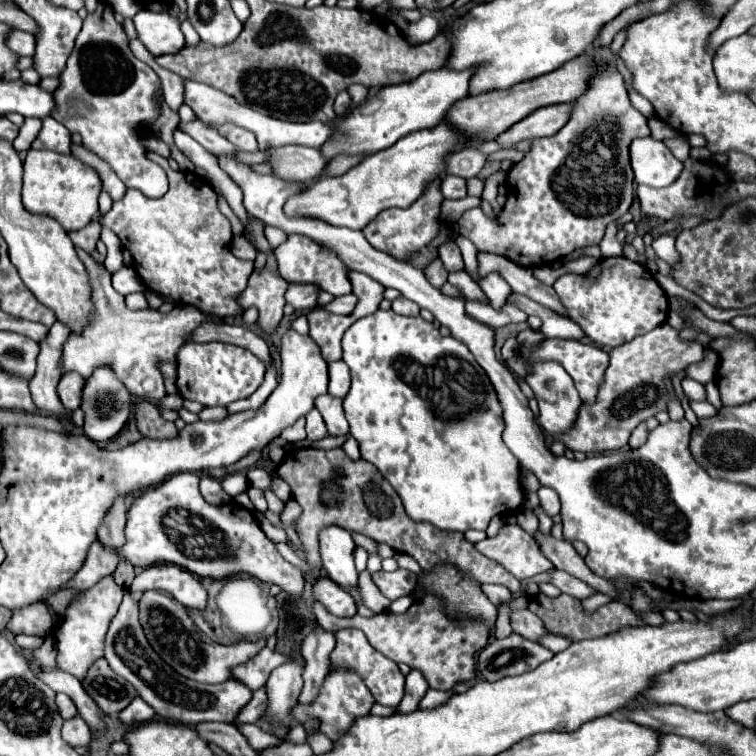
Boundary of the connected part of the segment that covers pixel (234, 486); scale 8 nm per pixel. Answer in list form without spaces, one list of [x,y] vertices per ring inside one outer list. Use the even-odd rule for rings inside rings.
[[[235,472],[235,474],[227,474],[227,476],[223,476],[221,486],[223,486],[223,490],[225,490],[231,498],[235,498],[237,494],[245,492],[249,484],[247,484],[247,476],[245,476],[245,472]]]

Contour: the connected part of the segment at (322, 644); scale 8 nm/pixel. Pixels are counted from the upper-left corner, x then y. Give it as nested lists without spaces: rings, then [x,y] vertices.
[[[317,628],[313,634],[309,634],[309,638],[305,638],[301,654],[307,666],[303,670],[303,690],[299,696],[299,704],[311,704],[317,698],[319,688],[329,674],[329,654],[333,652],[333,648],[335,636],[327,630]]]

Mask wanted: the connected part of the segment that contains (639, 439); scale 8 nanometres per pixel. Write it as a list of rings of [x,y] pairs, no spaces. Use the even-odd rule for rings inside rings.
[[[649,418],[649,420],[645,420],[645,422],[641,422],[633,432],[631,432],[631,438],[629,438],[629,446],[631,448],[639,448],[645,440],[647,440],[647,436],[649,436],[649,432],[657,426],[659,422],[655,420],[655,418]]]

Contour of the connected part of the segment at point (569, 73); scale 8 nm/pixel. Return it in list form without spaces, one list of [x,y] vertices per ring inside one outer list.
[[[609,46],[593,48],[591,54],[583,54],[581,58],[573,58],[559,70],[553,70],[549,74],[543,74],[533,80],[525,80],[519,84],[513,84],[507,90],[489,90],[477,96],[467,96],[459,100],[447,116],[447,122],[457,126],[461,132],[465,132],[471,138],[495,138],[507,128],[511,128],[515,122],[523,120],[531,112],[543,106],[561,104],[561,102],[573,102],[579,96],[583,96],[589,90],[589,82],[593,76],[597,76],[601,66],[615,66],[615,54],[609,50]]]

